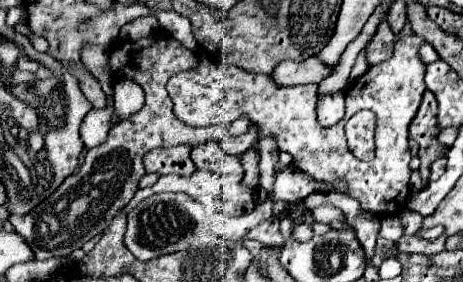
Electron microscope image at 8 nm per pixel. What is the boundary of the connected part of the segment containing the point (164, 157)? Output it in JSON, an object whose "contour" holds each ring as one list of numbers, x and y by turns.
{"contour":[[177,145,169,149,149,151,149,155,145,155,145,169,149,173,159,173,159,175,175,173,181,177,189,177,195,171,189,153,191,153,191,145]]}

